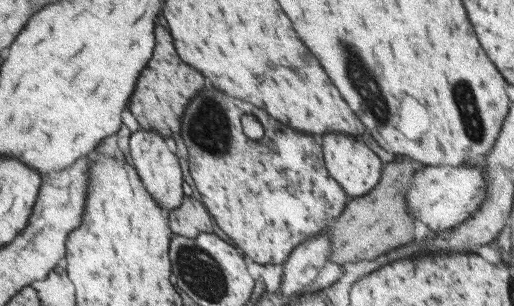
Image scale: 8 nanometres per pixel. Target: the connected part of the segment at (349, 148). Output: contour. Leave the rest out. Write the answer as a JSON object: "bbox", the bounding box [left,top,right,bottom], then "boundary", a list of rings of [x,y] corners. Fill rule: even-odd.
{"bbox":[318,133,383,197],"boundary":[[[327,133],[323,137],[318,137],[318,142],[323,150],[324,164],[327,166],[328,174],[340,184],[346,194],[352,197],[362,196],[371,192],[379,183],[379,175],[383,175],[381,161],[367,147],[365,141],[359,142],[345,133]]]}

